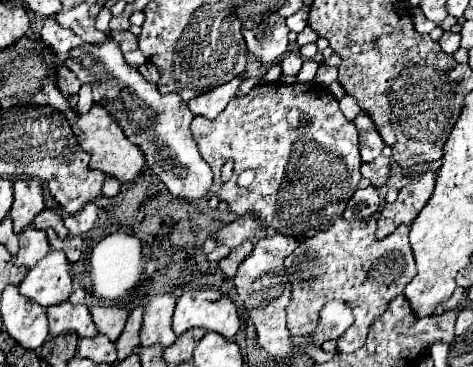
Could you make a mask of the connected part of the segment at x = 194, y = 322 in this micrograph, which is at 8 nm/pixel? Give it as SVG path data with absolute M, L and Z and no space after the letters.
M182 295L176 301L172 329L176 335L180 335L192 327L204 327L232 339L240 327L236 305L228 299L210 301L202 295Z

